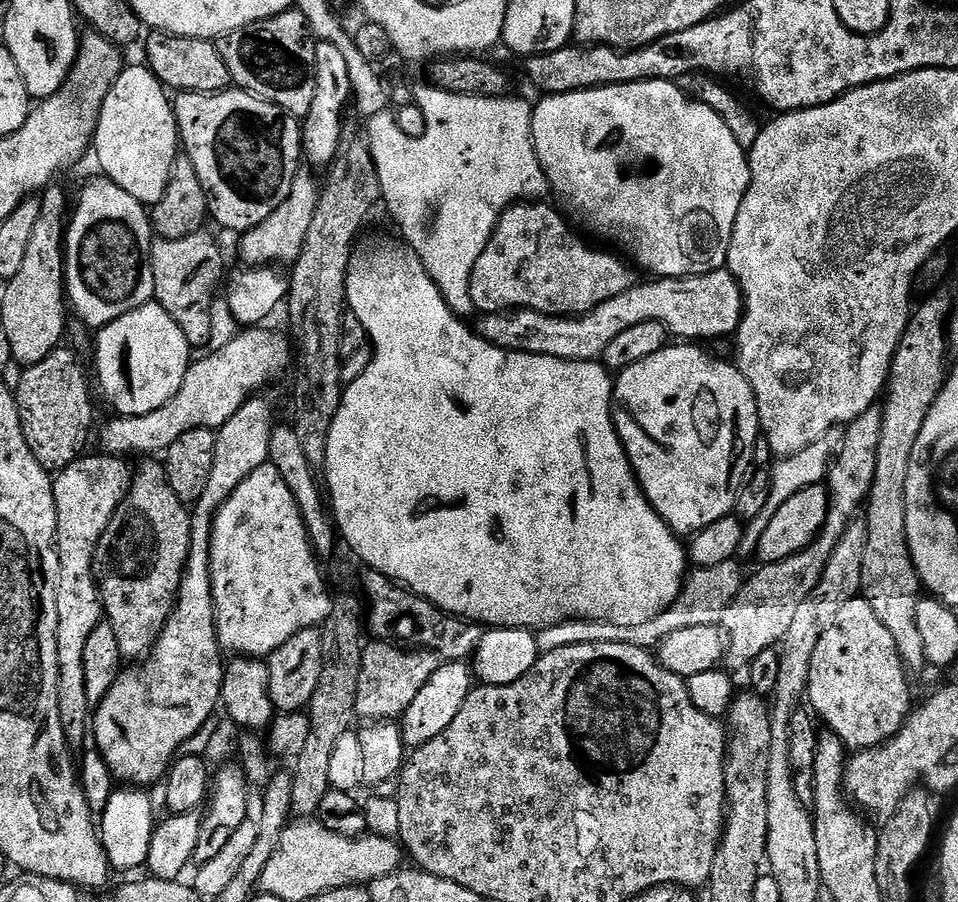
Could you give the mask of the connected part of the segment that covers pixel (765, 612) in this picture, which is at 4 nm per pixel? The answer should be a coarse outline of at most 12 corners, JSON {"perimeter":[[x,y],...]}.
{"perimeter":[[881,409],[843,429],[828,517],[804,552],[745,579],[723,663],[748,670],[786,638],[874,482]]}

